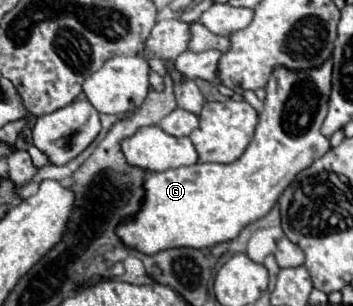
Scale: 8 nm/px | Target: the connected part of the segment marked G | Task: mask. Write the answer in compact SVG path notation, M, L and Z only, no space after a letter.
M331 59L321 67L301 71L275 67L265 87L267 97L259 113L255 137L241 159L227 165L195 163L149 173L145 181L147 201L143 203L143 213L117 229L123 243L147 255L171 247L205 249L235 239L245 225L265 217L297 173L331 149L329 139L321 133L329 109L331 69Z

